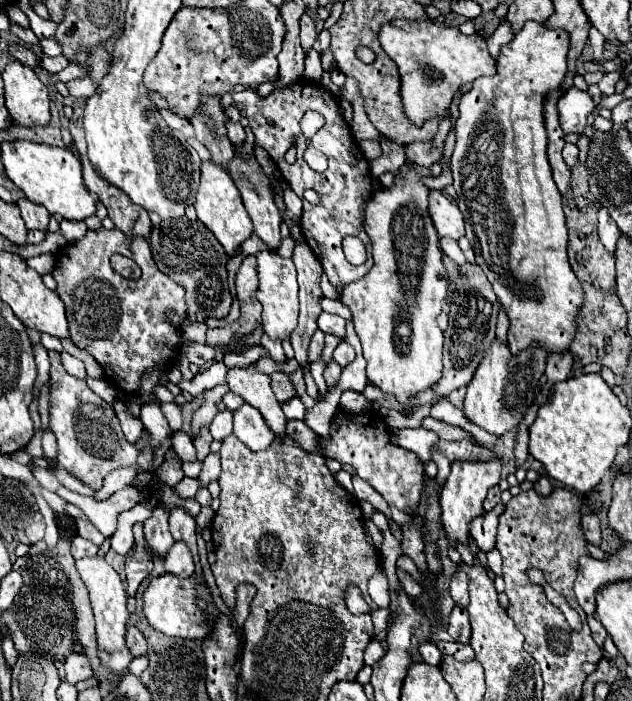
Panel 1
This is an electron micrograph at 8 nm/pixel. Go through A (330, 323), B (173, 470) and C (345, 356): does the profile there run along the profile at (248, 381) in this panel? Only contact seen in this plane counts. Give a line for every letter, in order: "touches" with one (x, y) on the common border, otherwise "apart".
A: apart
B: apart
C: apart

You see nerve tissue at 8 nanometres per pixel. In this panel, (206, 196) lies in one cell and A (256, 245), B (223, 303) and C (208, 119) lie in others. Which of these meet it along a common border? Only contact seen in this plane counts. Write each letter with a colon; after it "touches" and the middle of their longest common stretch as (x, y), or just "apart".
A: touches (243, 241)
B: touches (215, 236)
C: touches (218, 164)

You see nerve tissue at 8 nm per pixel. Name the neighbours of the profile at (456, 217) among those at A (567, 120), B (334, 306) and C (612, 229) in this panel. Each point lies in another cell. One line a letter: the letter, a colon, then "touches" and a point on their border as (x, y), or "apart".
A: apart
B: apart
C: apart

